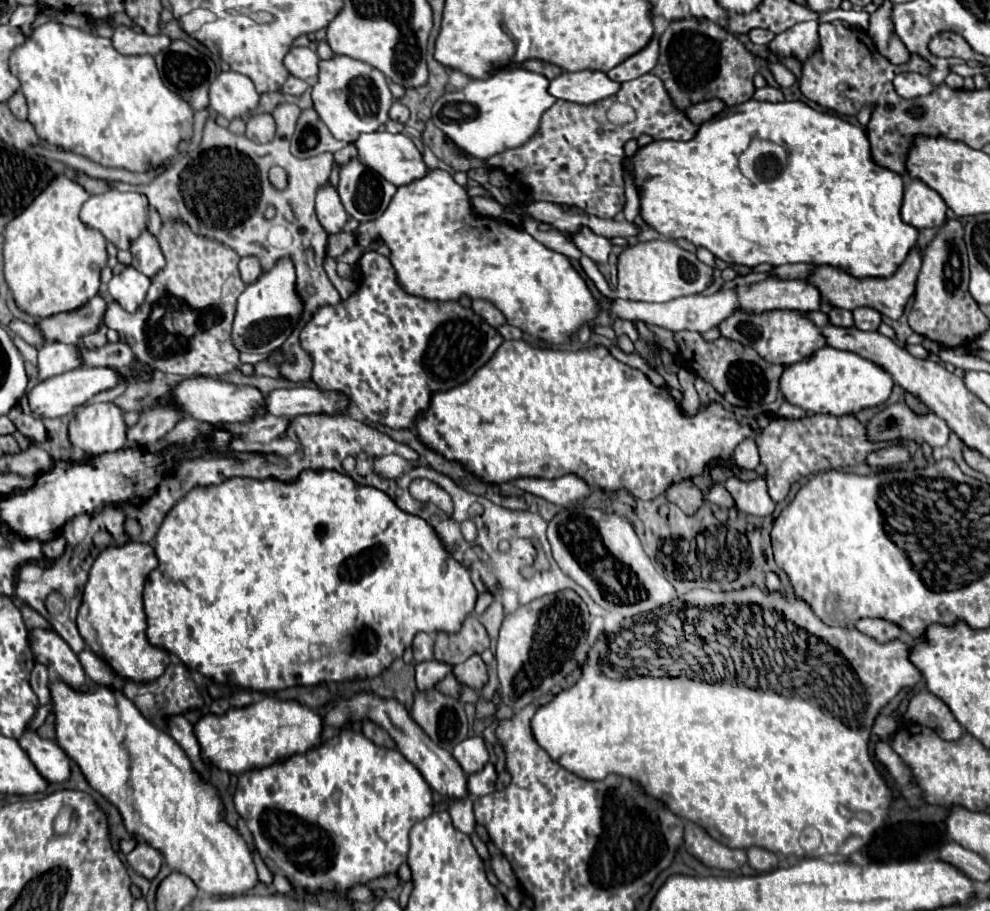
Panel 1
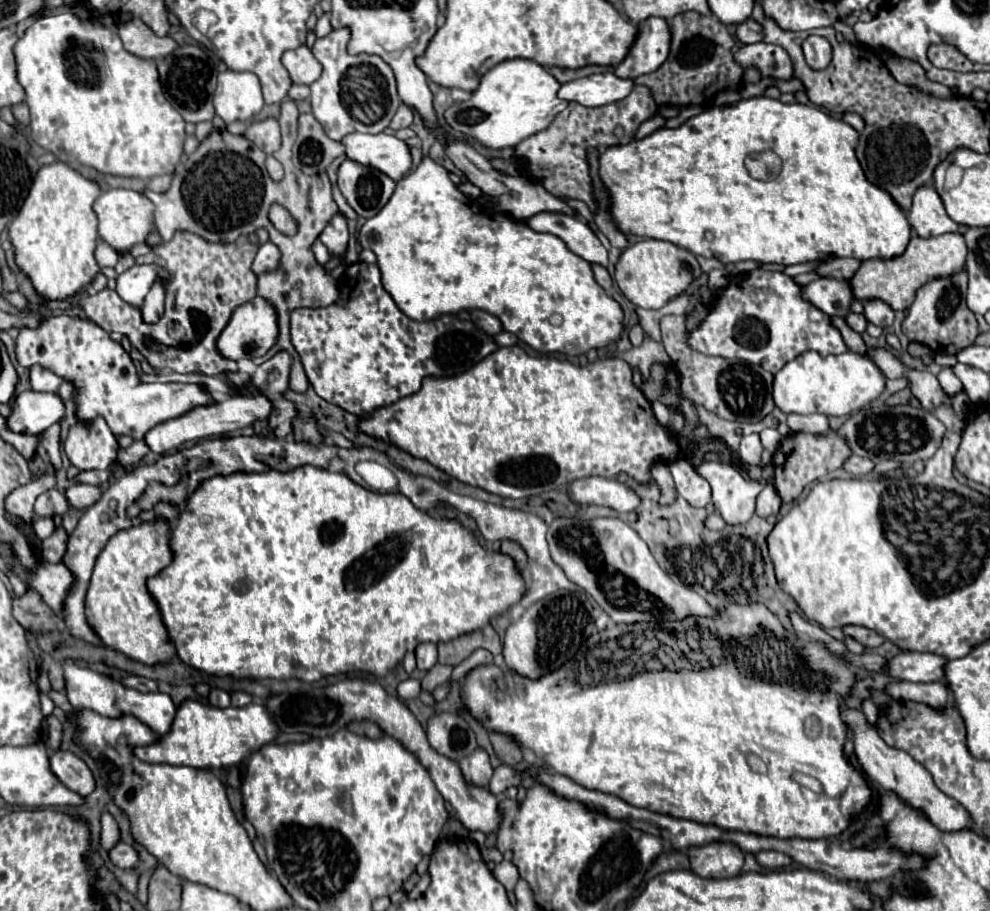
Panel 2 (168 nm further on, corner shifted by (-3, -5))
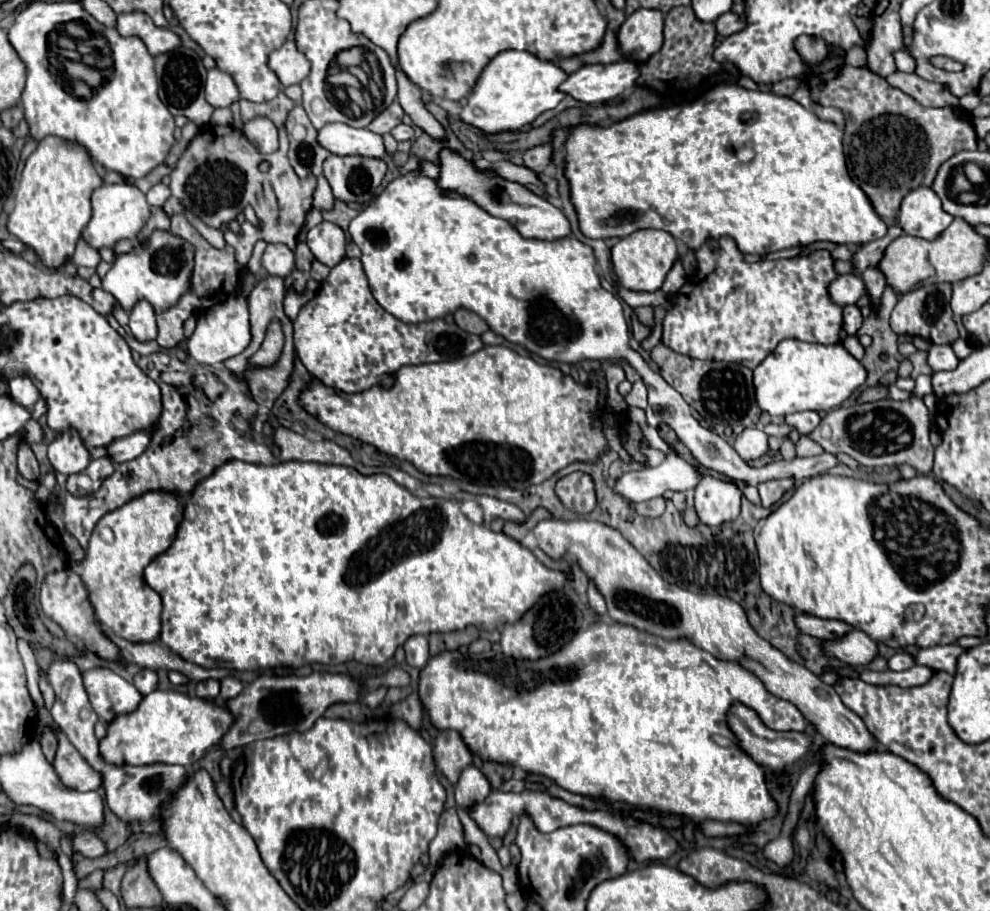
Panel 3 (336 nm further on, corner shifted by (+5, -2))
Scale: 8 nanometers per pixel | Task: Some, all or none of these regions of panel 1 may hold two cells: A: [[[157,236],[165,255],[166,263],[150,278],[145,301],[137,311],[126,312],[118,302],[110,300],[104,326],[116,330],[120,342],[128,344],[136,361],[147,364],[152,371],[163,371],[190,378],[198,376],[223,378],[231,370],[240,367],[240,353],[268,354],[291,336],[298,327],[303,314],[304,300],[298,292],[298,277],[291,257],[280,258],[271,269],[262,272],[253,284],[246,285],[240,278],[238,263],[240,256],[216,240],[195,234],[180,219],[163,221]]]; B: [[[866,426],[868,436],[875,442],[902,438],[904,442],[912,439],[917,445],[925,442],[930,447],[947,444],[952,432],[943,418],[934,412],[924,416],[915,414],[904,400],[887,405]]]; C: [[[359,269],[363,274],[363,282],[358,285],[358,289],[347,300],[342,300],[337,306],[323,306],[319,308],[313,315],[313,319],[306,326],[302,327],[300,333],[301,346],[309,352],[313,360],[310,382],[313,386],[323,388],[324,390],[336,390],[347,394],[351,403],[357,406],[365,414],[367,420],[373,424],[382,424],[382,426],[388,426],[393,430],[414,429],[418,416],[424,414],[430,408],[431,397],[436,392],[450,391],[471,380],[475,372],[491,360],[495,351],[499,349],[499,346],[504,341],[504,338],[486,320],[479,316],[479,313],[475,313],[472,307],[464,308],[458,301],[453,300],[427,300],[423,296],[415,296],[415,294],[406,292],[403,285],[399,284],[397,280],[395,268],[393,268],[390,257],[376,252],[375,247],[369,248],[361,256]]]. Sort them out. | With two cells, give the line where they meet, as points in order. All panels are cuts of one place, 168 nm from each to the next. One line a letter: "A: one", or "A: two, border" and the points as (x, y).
A: two, border (246, 285), (237, 296), (231, 328), (231, 339), (240, 352)
B: one
C: one

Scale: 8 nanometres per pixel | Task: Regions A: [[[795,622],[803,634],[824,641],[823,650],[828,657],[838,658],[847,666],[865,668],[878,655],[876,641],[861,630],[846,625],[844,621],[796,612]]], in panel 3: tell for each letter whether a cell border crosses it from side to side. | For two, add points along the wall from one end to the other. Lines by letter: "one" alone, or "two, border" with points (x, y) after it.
A: two, border (853, 629), (841, 637), (824, 641)

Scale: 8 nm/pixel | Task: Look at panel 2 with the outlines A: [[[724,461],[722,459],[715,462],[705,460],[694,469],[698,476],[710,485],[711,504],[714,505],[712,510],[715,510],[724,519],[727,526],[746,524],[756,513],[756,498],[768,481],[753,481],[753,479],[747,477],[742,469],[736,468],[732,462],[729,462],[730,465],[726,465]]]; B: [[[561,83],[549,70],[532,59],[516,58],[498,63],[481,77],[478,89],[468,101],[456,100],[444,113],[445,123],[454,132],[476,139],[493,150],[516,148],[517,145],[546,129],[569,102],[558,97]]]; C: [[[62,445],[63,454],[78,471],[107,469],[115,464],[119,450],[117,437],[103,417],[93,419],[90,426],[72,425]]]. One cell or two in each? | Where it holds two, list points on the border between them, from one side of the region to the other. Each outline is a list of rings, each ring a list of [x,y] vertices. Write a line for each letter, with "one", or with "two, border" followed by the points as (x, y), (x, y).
A: one
B: one
C: one

